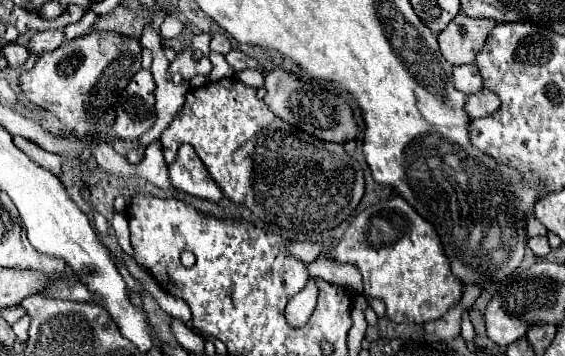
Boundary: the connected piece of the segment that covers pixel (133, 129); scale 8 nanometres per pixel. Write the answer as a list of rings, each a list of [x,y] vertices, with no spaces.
[[[145,69],[135,73],[135,77],[115,103],[117,109],[115,109],[113,133],[117,137],[135,141],[153,125],[155,121],[153,91],[155,91],[155,81],[151,73]]]

